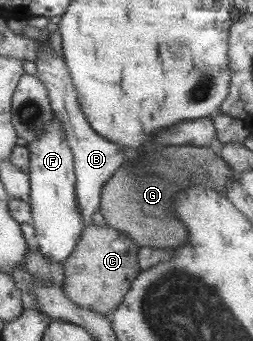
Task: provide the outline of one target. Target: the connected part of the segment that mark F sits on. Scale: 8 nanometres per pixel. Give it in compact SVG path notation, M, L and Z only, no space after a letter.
M56 116L45 127L40 139L26 146L31 153L31 206L32 225L36 231L35 239L39 250L48 257L64 263L72 255L82 237L84 222L76 197L77 175L75 172L75 153L71 148L61 119Z

